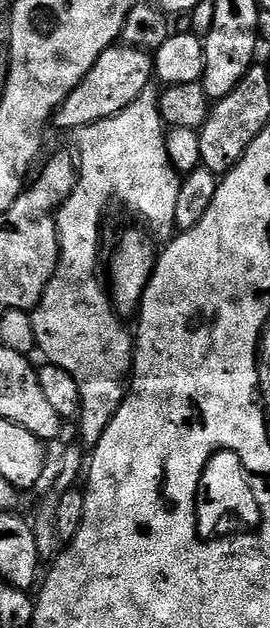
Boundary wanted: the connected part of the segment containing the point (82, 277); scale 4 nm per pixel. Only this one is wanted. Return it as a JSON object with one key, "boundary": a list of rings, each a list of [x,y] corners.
{"boundary":[[[151,84],[148,88],[144,88],[144,92],[135,102],[128,104],[128,108],[124,108],[116,116],[108,116],[108,120],[100,120],[77,131],[78,184],[74,194],[59,208],[56,215],[60,240],[58,267],[52,280],[44,288],[44,296],[32,311],[33,331],[39,353],[42,352],[47,357],[45,359],[49,365],[64,368],[80,388],[82,407],[76,423],[79,443],[86,450],[92,450],[100,442],[104,429],[111,423],[112,416],[125,401],[126,380],[123,378],[125,374],[127,377],[133,367],[133,335],[131,331],[129,334],[127,328],[118,320],[119,311],[115,310],[111,295],[104,289],[103,279],[102,282],[98,279],[98,249],[102,246],[102,217],[105,216],[110,202],[118,201],[128,213],[135,214],[143,222],[141,225],[155,239],[169,240],[176,234],[176,203],[184,178],[174,167],[172,160],[168,160],[167,127],[160,116],[159,93],[159,87]]]}

